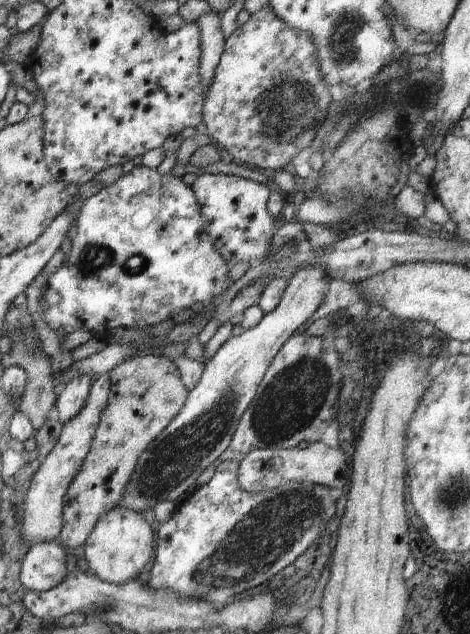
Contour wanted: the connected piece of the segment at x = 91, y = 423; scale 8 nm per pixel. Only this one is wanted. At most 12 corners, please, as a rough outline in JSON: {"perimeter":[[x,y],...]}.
{"perimeter":[[108,373],[63,424],[25,496],[21,539],[58,541],[63,498],[107,407]]}

